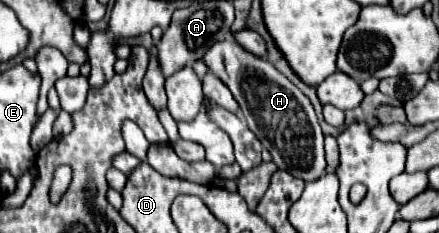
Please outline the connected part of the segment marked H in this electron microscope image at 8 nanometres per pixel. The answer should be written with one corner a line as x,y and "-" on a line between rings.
233,39
213,43
203,61
209,71
215,73
229,87
241,107
249,129
257,135
257,139
261,139
263,147
271,153
273,163
279,169
303,179
305,183
325,175
323,133
317,123
317,115
309,99
289,79
285,79
265,59
247,53

